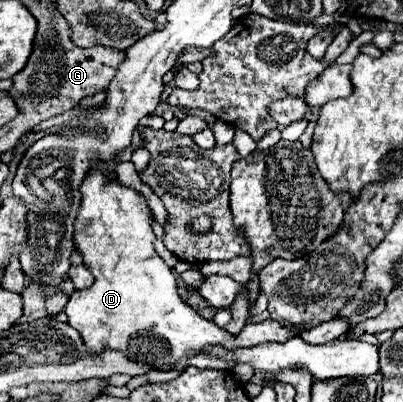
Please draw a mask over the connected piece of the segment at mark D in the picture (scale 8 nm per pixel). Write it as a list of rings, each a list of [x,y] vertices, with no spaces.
[[[93,170],[81,186],[83,202],[77,216],[77,234],[75,244],[83,254],[85,266],[95,276],[91,288],[75,290],[65,306],[65,314],[69,316],[69,324],[83,336],[85,346],[91,352],[103,352],[105,348],[117,348],[127,356],[141,356],[141,360],[153,360],[163,370],[167,368],[185,368],[189,360],[181,360],[181,356],[189,356],[193,348],[213,348],[213,344],[221,344],[221,340],[229,340],[229,334],[221,330],[215,322],[199,316],[189,304],[185,304],[177,292],[177,282],[173,270],[157,256],[153,248],[155,234],[151,230],[153,214],[145,202],[145,198],[121,186],[117,180],[107,180],[103,170]]]

